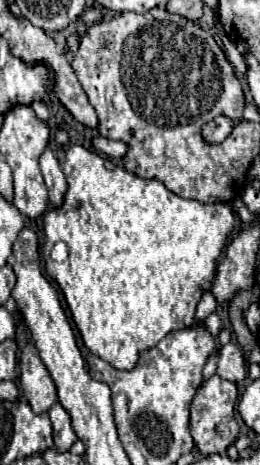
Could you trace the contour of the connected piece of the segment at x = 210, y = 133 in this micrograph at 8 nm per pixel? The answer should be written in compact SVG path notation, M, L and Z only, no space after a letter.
M216 117L212 119L210 123L204 125L202 129L202 137L208 141L208 143L220 143L228 137L228 133L232 131L232 121L228 121L228 117Z

